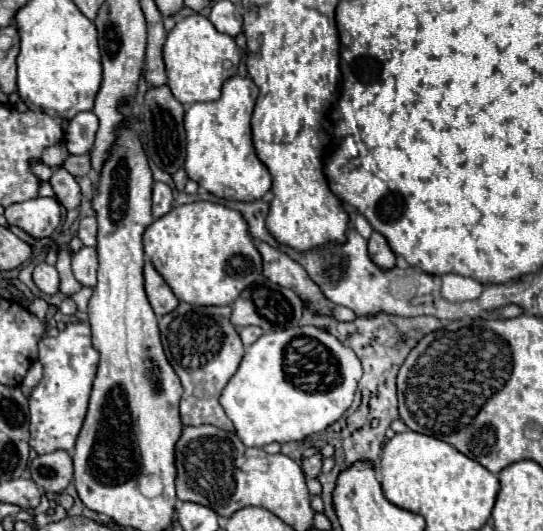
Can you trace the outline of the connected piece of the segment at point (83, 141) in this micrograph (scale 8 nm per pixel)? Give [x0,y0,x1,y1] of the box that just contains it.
[64,112,98,154]

